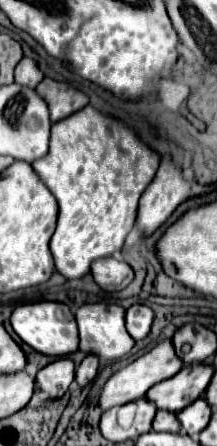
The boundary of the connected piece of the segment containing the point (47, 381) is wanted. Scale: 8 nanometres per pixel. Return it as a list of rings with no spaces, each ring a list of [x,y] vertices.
[[[60,358],[42,368],[36,376],[40,390],[48,394],[50,400],[60,398],[74,380],[74,362],[70,358]]]

